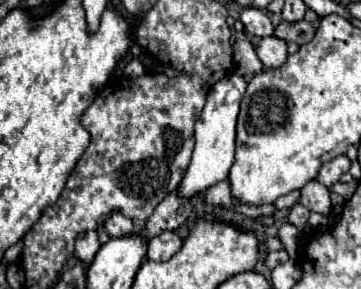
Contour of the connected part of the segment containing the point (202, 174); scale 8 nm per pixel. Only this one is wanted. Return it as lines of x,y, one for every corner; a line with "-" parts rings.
238,73
226,75
218,81
210,93
204,111
196,121
196,147
192,153
192,161
184,173
184,179
178,187
178,193
184,197
192,197
220,181
226,179
230,165
234,163
234,139
236,139
236,117
240,111
240,101
246,93
246,81

